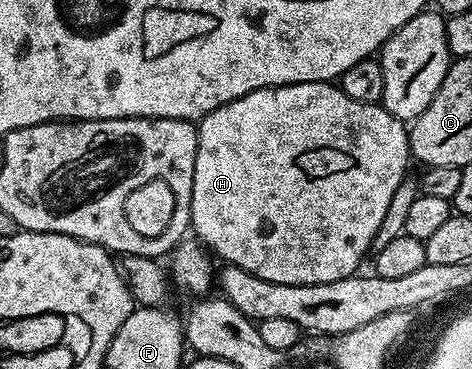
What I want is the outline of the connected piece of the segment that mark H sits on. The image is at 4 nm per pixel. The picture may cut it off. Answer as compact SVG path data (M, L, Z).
M319 79L316 82L282 82L277 86L257 88L254 92L207 112L197 129L198 149L190 203L190 227L193 235L219 261L226 260L222 262L242 268L248 274L256 274L256 278L264 278L268 282L323 284L355 275L359 271L358 263L365 256L367 259L370 243L374 241L376 230L380 230L380 222L384 222L384 213L388 210L388 202L392 202L392 194L396 194L396 186L407 179L406 167L412 164L410 133L403 121L397 120L381 103L356 102L356 98L348 98L348 94L344 94L337 83Z

